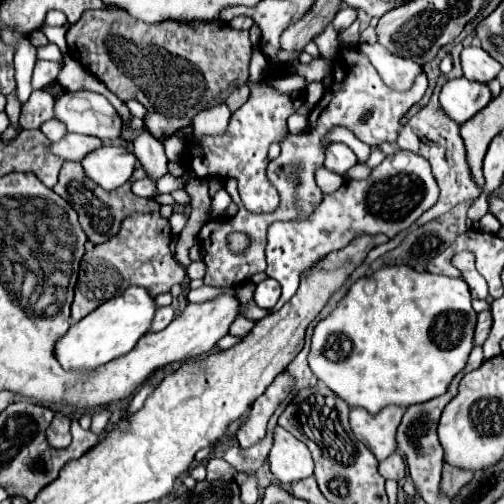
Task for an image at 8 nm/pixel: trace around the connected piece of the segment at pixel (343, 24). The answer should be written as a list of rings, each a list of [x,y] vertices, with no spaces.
[[[341,8],[339,16],[333,18],[333,26],[341,32],[341,30],[349,28],[355,22],[355,18],[357,18],[357,10],[353,10],[353,8]]]

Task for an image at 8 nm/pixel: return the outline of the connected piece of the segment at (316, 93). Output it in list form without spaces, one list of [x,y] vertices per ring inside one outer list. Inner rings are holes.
[[[313,82],[313,84],[309,84],[309,86],[307,86],[307,90],[305,90],[307,102],[309,102],[309,104],[317,104],[317,102],[321,100],[323,92],[325,92],[325,88],[323,88],[323,84],[321,84],[321,82]]]

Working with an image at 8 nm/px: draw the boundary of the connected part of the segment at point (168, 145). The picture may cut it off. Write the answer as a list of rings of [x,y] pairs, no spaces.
[[[177,134],[169,136],[169,138],[163,142],[163,146],[165,146],[165,152],[167,152],[169,162],[179,162],[179,160],[181,160],[181,154],[183,154],[183,140],[181,140]]]

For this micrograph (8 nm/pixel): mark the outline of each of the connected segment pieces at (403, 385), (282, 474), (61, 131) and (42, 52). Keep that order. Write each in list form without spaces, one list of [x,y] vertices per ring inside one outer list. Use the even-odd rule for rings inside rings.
[[[405,264],[383,266],[373,276],[359,278],[341,298],[335,310],[327,318],[317,322],[311,340],[309,366],[313,374],[335,394],[339,394],[349,406],[361,406],[371,414],[377,414],[387,404],[419,404],[441,396],[447,390],[451,378],[465,366],[467,356],[473,348],[475,322],[477,314],[471,308],[471,294],[463,278],[417,272]],[[333,334],[345,334],[353,344],[347,358],[337,362],[329,360],[325,354],[327,340]]]
[[[279,424],[275,426],[273,446],[267,462],[273,476],[281,484],[291,484],[313,474],[313,460],[309,448]]]
[[[47,120],[47,122],[43,122],[41,124],[41,132],[51,140],[51,142],[55,142],[55,140],[61,140],[63,136],[65,136],[65,128],[63,128],[63,124],[59,124],[59,120]]]
[[[49,42],[47,46],[43,46],[43,48],[37,50],[37,58],[39,60],[61,60],[61,50],[59,50],[57,44]]]

